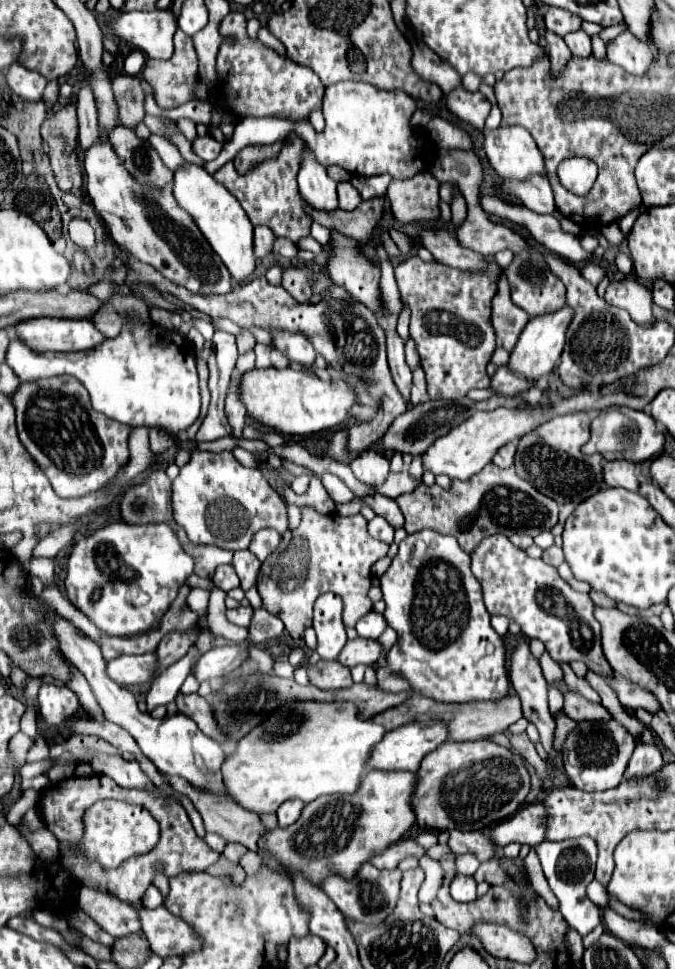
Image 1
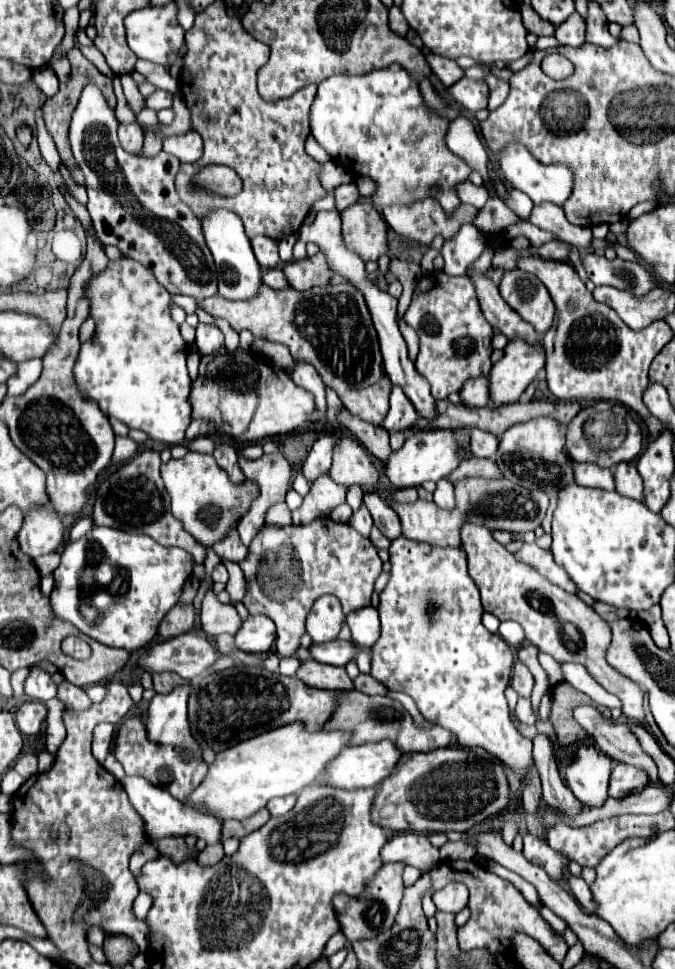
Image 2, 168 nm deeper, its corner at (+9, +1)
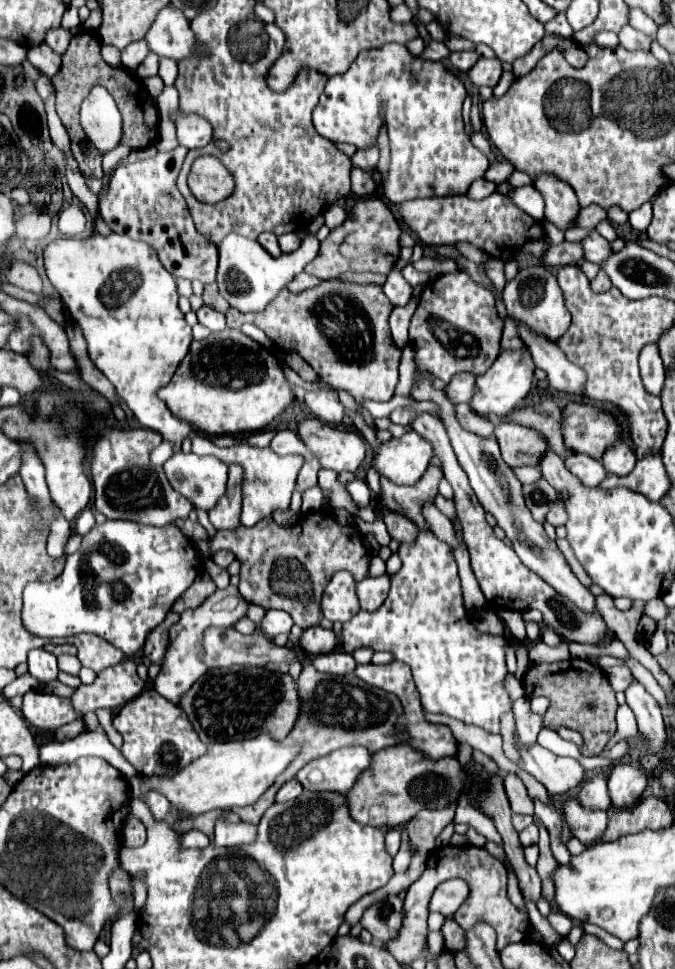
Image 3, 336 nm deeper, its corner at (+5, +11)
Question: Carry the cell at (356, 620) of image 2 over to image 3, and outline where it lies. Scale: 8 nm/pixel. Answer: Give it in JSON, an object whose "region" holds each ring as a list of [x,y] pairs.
{"region":[[[382,574],[382,576],[376,576],[376,578],[366,576],[364,580],[358,582],[360,606],[364,610],[376,610],[384,602],[388,588],[390,588],[390,576],[388,574]]]}

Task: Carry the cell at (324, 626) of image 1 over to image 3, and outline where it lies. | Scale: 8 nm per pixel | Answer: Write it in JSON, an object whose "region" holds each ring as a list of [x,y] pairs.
{"region":[[[340,570],[332,576],[324,590],[322,612],[324,618],[332,622],[348,622],[360,610],[360,602],[356,596],[356,580],[350,572]]]}

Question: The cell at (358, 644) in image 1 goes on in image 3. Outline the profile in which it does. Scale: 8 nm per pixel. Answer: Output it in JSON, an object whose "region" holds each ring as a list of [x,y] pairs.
{"region":[[[312,626],[312,628],[306,628],[300,636],[300,648],[306,652],[306,654],[312,654],[312,656],[318,656],[318,654],[328,654],[336,648],[338,644],[338,638],[332,630],[326,630],[322,626]]]}

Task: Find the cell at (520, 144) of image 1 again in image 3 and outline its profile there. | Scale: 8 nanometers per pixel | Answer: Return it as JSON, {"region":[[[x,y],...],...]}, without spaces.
{"region":[[[548,174],[538,176],[534,180],[534,186],[544,196],[546,218],[562,232],[570,230],[580,212],[580,204],[576,200],[576,194],[572,192],[572,186],[564,184],[562,180],[554,180],[554,176]]]}

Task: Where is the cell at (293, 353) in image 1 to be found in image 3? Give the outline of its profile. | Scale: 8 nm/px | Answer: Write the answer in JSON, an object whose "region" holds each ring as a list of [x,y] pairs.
{"region":[[[318,390],[318,392],[306,392],[304,396],[306,406],[310,408],[310,412],[320,418],[322,422],[330,424],[330,426],[338,426],[342,424],[344,418],[344,406],[340,404],[338,396],[332,390]]]}

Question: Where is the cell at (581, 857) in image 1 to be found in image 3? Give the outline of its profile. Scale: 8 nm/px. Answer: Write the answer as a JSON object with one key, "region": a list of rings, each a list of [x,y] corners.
{"region":[[[530,824],[528,828],[524,828],[520,832],[520,842],[524,846],[530,846],[530,844],[536,844],[538,842],[538,826],[536,824]]]}

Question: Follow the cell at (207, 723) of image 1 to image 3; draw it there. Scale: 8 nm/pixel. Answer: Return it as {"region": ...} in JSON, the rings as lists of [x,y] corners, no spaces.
{"region":[[[168,612],[168,616],[164,618],[162,624],[158,624],[150,634],[148,640],[144,644],[144,654],[150,658],[150,662],[154,664],[162,664],[166,648],[168,648],[168,630],[170,626],[178,620],[176,612]]]}

